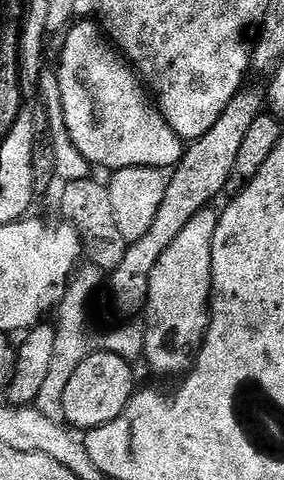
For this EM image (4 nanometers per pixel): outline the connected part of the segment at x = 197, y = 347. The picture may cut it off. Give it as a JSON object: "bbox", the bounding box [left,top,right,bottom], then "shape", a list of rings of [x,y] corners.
{"bbox":[143,207,219,378],"shape":[[[214,207],[200,210],[192,217],[192,223],[176,235],[168,251],[156,259],[144,310],[143,351],[145,363],[162,377],[181,378],[189,373],[210,332],[210,302],[214,292],[212,239],[219,216],[219,210]]]}

